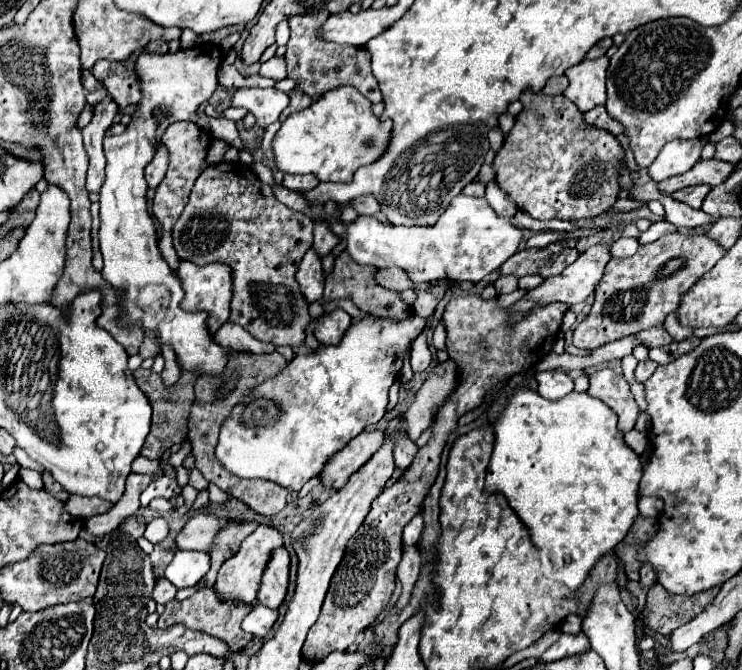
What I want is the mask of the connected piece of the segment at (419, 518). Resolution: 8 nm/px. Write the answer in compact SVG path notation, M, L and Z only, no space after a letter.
M423 513L415 515L415 519L411 519L403 531L403 545L417 545L423 533Z

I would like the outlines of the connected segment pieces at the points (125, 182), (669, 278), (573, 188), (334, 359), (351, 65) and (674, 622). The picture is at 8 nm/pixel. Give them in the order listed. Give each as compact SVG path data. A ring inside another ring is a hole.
M197 45L193 49L179 49L175 53L165 53L165 55L155 55L155 53L141 53L137 57L137 79L141 87L141 101L137 103L137 111L131 115L131 125L121 135L105 137L103 147L105 147L105 181L99 191L99 217L101 217L101 229L99 229L99 239L101 239L101 255L105 261L103 267L103 277L115 285L125 289L125 299L121 303L123 307L123 317L121 321L125 325L133 325L137 319L143 321L145 331L157 331L159 333L159 343L165 345L169 343L175 353L181 369L195 369L197 373L221 373L225 369L231 349L219 347L213 337L207 331L205 319L207 313L187 313L181 309L181 299L183 299L183 289L179 285L179 277L169 269L165 259L159 253L157 247L157 237L155 237L155 225L151 215L147 213L147 183L143 177L145 167L151 163L157 143L161 143L161 137L165 129L175 123L175 121L193 121L199 127L207 125L205 117L199 117L197 109L203 101L207 101L215 87L217 87L217 69L221 63L221 51L217 45ZM147 285L163 285L167 289L145 289Z
M669 233L649 245L641 245L629 259L611 259L595 287L595 301L589 315L573 333L573 345L593 351L605 343L663 325L665 317L679 307L683 293L703 273L711 271L723 253L725 249L719 249L707 235Z
M527 91L523 93L521 101L525 111L517 117L515 127L493 161L499 187L517 203L519 209L539 221L581 221L609 211L621 191L617 183L617 171L623 165L623 149L619 141L611 137L611 133L603 133L603 129L591 129L589 125L583 125L583 115L563 95L547 97L543 93Z
M371 315L353 323L341 337L339 345L321 345L317 351L297 353L281 373L277 373L271 379L265 379L243 401L239 401L233 407L233 411L223 421L219 431L219 443L215 447L217 459L221 461L223 467L227 467L227 471L231 471L237 477L267 479L287 489L299 491L311 477L317 477L317 473L321 473L325 461L333 453L337 453L353 437L357 437L369 425L375 425L385 415L389 387L395 383L399 369L405 361L405 355L415 337L423 331L423 327L425 319L421 319L419 315L411 315L407 319ZM261 397L273 401L281 409L279 417L267 425L245 427L241 421L243 409L251 401Z
M327 11L289 17L291 39L287 43L287 77L295 79L297 87L303 89L311 97L321 95L339 85L351 85L359 89L371 103L381 103L379 85L371 73L371 59L367 57L367 49L319 41L319 37L315 37L317 25L323 25L327 17L329 17Z
M659 583L651 585L647 591L647 601L643 607L643 623L651 627L655 633L661 633L665 637L671 635L671 631L683 623L687 623L691 617L703 611L707 605L709 595L717 595L719 587L713 587L705 593L697 593L691 597L685 595L673 595L667 593Z

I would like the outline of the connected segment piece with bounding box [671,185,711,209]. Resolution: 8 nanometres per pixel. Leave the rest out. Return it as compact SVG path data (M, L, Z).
M707 185L687 187L687 189L675 191L671 197L677 199L677 201L681 201L681 203L687 203L687 205L693 207L693 209L699 209L701 203L703 203L703 197L705 197L705 193L707 193L707 189L711 189L711 187L707 187Z

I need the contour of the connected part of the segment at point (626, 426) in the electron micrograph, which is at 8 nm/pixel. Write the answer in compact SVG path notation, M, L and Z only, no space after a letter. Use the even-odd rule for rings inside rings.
M601 369L589 375L589 389L587 393L595 399L601 399L607 407L611 407L619 417L619 429L623 433L631 431L635 427L639 407L631 397L629 383L615 375L611 369Z

